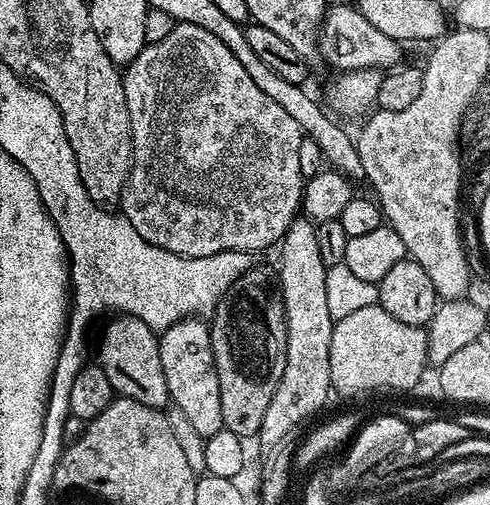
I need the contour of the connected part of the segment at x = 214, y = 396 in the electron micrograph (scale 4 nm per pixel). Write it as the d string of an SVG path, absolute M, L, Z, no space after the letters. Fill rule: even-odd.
M189 316L176 322L159 335L162 372L166 372L166 388L172 406L182 408L198 436L209 438L224 429L222 396L218 396L218 372L212 351L212 331L207 321Z

